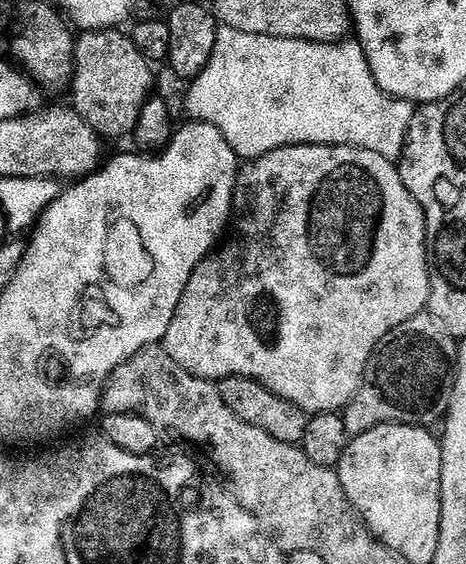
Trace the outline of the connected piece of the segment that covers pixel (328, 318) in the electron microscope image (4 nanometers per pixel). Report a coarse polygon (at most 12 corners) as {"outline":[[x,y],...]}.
{"outline":[[365,148],[237,171],[162,347],[312,416],[431,292]]}

